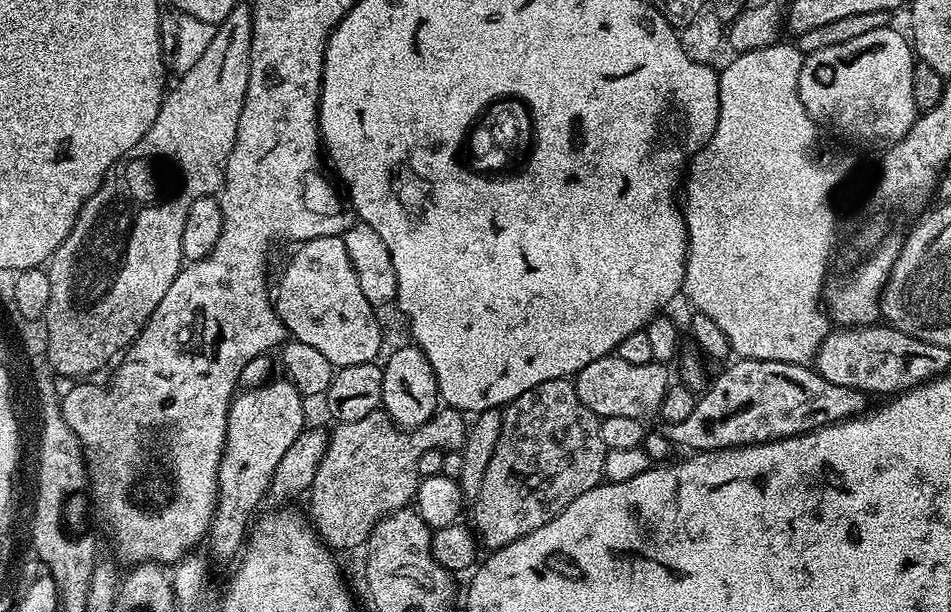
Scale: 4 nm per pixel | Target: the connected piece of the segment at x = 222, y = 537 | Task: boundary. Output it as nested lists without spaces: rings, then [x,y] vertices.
[[[274,378],[244,391],[233,397],[228,410],[226,442],[219,462],[215,514],[206,537],[206,545],[218,560],[234,560],[239,555],[253,514],[257,511],[255,508],[271,487],[278,462],[306,426],[306,402],[291,381]]]

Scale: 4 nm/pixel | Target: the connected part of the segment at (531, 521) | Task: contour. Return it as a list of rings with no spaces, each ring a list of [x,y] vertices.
[[[571,379],[542,382],[503,409],[504,422],[494,455],[486,468],[482,488],[474,501],[475,531],[486,548],[495,550],[532,533],[552,521],[574,498],[586,494],[604,480],[605,447],[600,433],[601,417],[594,415],[576,393]]]

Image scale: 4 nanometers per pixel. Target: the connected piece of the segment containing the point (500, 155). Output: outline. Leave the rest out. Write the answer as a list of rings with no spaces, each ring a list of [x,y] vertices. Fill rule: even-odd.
[[[500,92],[500,96],[488,96],[488,100],[472,112],[472,120],[468,120],[464,132],[460,132],[452,161],[460,172],[468,172],[468,176],[476,176],[476,180],[508,184],[511,180],[524,180],[524,176],[532,172],[536,152],[540,152],[540,128],[536,128],[532,103],[524,100],[520,92]]]

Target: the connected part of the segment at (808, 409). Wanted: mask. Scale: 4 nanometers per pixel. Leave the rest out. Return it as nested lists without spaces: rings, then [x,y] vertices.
[[[748,358],[733,362],[725,365],[717,378],[715,375],[697,399],[690,418],[661,425],[663,436],[675,447],[690,448],[689,451],[697,453],[765,444],[766,441],[800,436],[828,424],[838,424],[869,407],[869,397],[865,393],[846,386],[834,386],[807,365]]]

